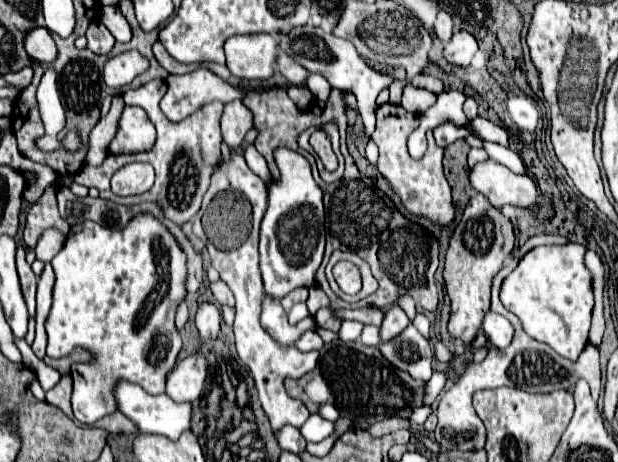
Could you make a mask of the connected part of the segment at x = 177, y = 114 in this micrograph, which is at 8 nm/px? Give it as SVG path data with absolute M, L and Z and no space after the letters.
M198 68L190 74L168 76L168 92L164 96L164 114L172 122L188 118L200 106L214 100L244 100L246 88L236 88L230 82L222 80L208 68Z

